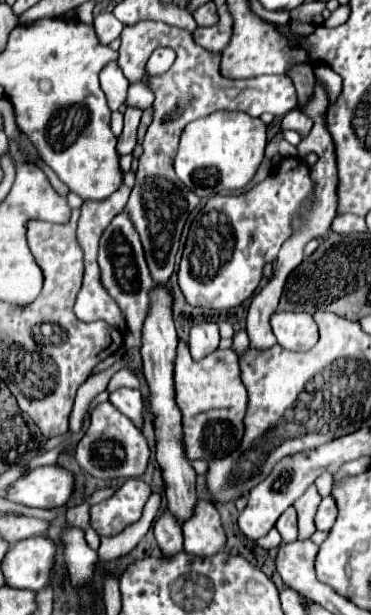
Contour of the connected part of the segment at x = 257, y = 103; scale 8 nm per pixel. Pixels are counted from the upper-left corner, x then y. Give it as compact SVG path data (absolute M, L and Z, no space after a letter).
M141 21L123 27L117 63L123 69L129 83L147 77L145 63L157 47L173 47L173 51L177 53L177 61L167 73L149 79L149 87L155 93L155 115L153 123L149 125L143 137L143 155L139 157L137 183L127 201L127 211L145 247L145 257L153 281L165 283L169 281L175 267L175 255L179 249L183 225L189 213L199 205L199 197L189 187L185 187L173 171L173 159L177 155L179 137L185 125L195 119L207 117L215 111L233 111L233 109L245 111L253 117L259 117L261 113L281 117L291 109L295 109L299 101L293 81L287 75L261 75L255 79L243 79L241 83L233 79L223 79L223 75L219 73L219 59L221 59L219 53L211 53L199 47L189 31L171 27L161 21Z

